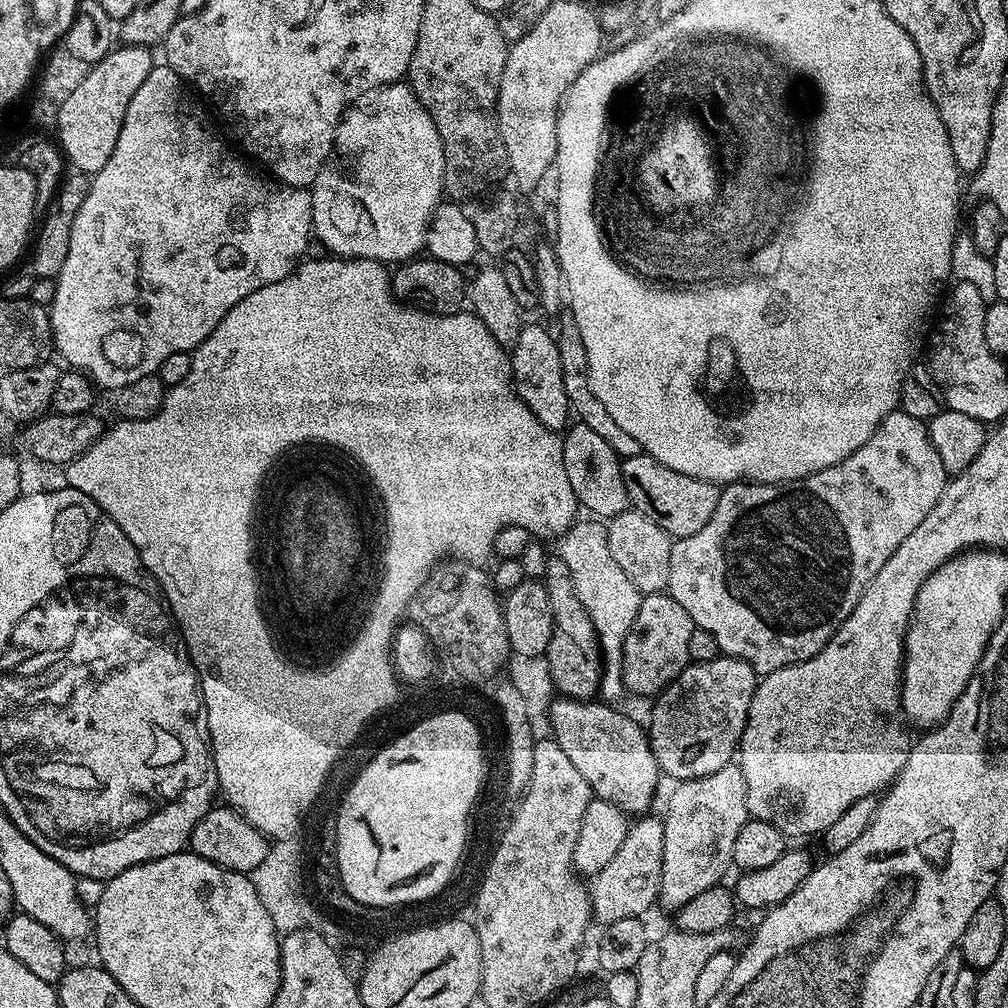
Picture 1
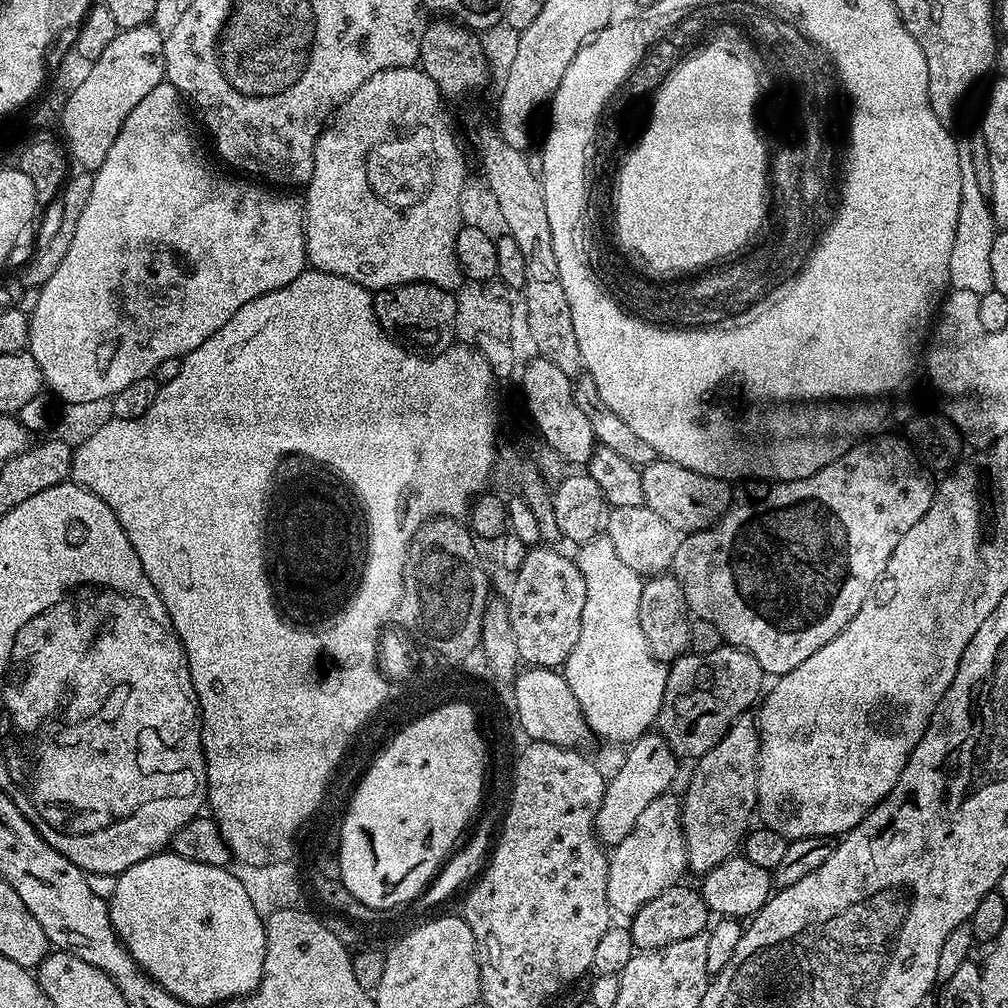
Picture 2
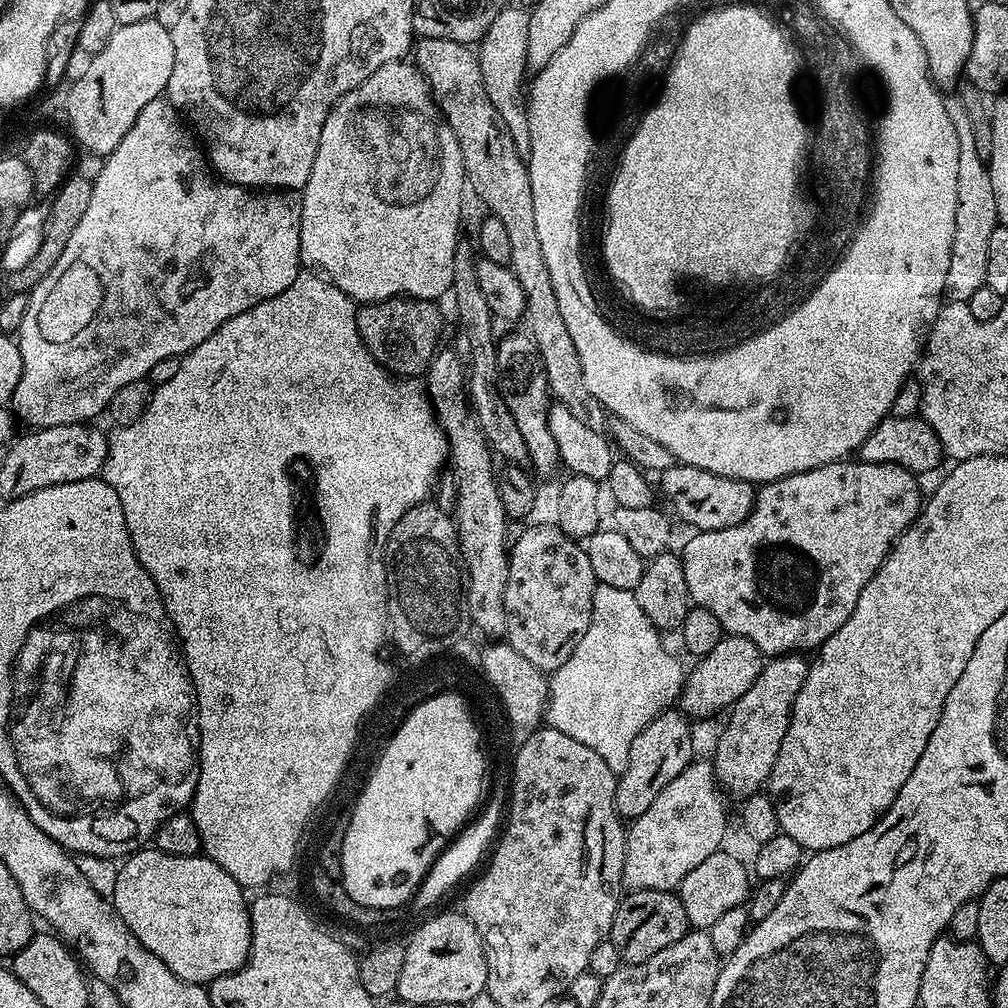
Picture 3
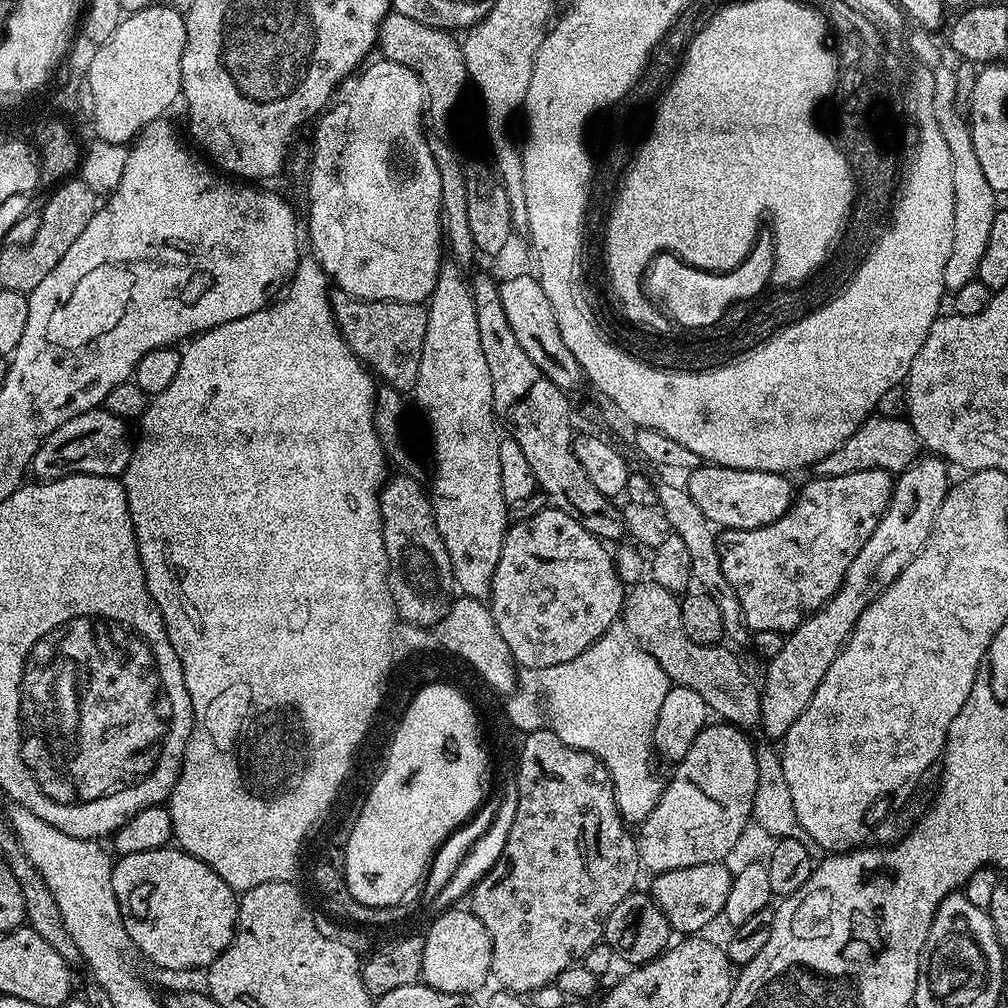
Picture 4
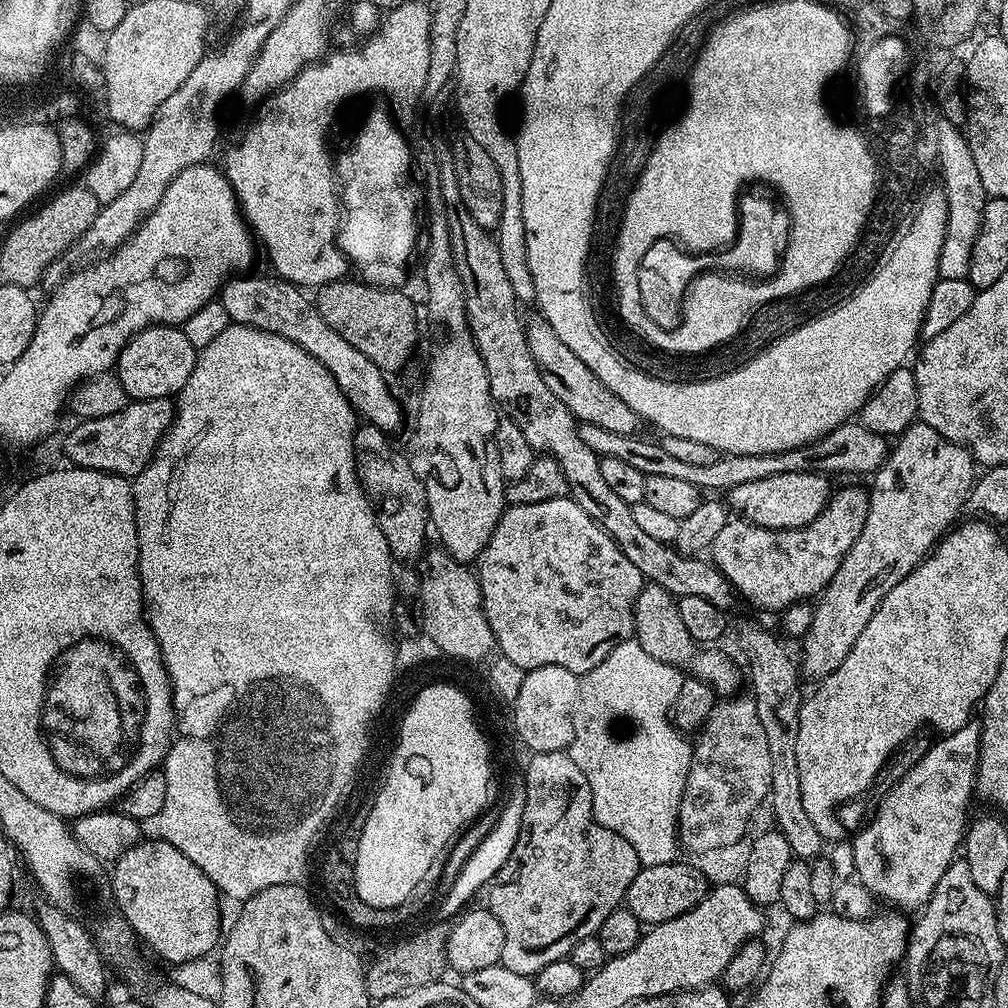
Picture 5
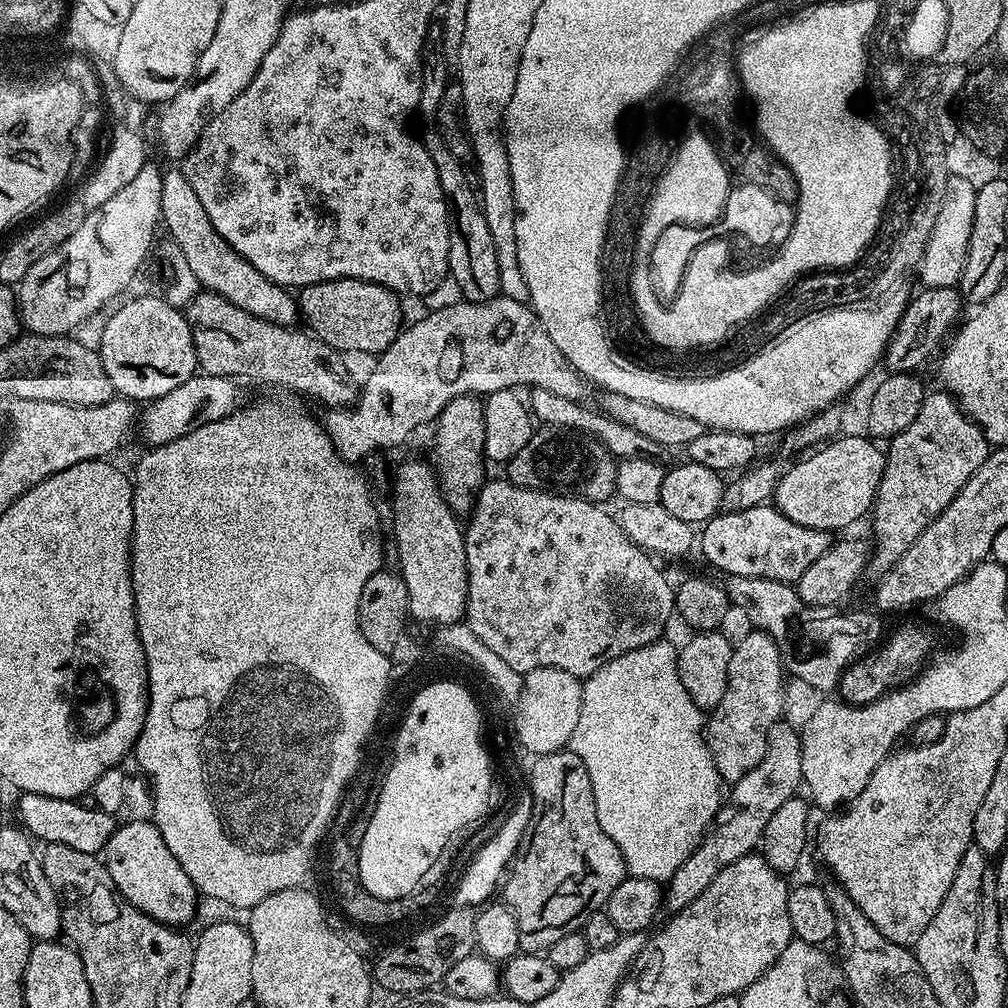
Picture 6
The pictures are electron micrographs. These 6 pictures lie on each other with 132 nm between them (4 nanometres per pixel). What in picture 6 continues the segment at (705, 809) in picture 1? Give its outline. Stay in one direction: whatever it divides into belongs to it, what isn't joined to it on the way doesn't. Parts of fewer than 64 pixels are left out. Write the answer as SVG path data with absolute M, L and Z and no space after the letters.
M929 391L925 395L922 410L918 410L918 418L914 418L914 422L910 422L902 434L891 437L889 444L892 445L886 448L884 473L870 513L872 532L876 535L876 548L874 544L870 564L879 570L891 568L894 562L898 562L898 558L902 558L902 554L906 554L906 550L910 550L914 538L918 538L918 534L922 534L922 530L926 530L926 526L930 526L930 522L934 522L934 518L938 518L938 514L942 514L950 502L954 502L962 486L966 486L968 479L988 457L990 445L984 437L984 431L961 411L947 391L939 391Z

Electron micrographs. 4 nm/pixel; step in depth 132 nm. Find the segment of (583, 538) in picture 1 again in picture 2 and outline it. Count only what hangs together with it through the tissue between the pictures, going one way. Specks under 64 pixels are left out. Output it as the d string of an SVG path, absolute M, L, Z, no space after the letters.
M599 534L590 538L588 541L581 543L578 550L580 550L580 553L575 553L574 559L578 570L582 574L582 582L586 584L586 602L582 605L582 622L580 623L578 642L574 642L574 650L570 650L570 658L562 666L562 674L566 678L570 690L574 690L574 698L582 710L584 720L587 722L590 731L592 731L593 737L599 738L601 736L604 740L613 740L614 743L624 746L638 739L643 732L649 731L657 723L660 707L662 706L662 694L666 690L668 668L657 660L650 650L648 639L642 634L642 626L638 618L638 606L642 602L644 580L638 574L634 574L634 570L630 570L630 566L626 566L626 562L622 562L622 558L618 558L618 553L614 551L614 542L610 542L607 534Z

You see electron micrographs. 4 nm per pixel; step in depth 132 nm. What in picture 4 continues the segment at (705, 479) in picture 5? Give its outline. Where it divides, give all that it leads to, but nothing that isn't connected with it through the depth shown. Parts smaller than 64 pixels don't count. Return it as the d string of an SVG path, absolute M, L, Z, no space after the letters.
M873 414L860 423L858 430L854 430L854 434L850 434L850 438L842 442L842 446L830 450L826 458L819 460L814 466L814 472L816 476L837 476L838 474L858 474L858 470L877 468L899 474L915 464L921 452L922 445L918 434L907 419Z

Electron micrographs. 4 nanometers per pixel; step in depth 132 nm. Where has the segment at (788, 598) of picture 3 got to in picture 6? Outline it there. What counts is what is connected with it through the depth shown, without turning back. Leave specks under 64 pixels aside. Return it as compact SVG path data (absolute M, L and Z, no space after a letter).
M759 504L750 510L721 511L703 525L698 536L698 552L705 556L720 574L757 576L771 580L795 582L817 558L822 558L834 542L829 533L798 526L790 522L775 506Z

